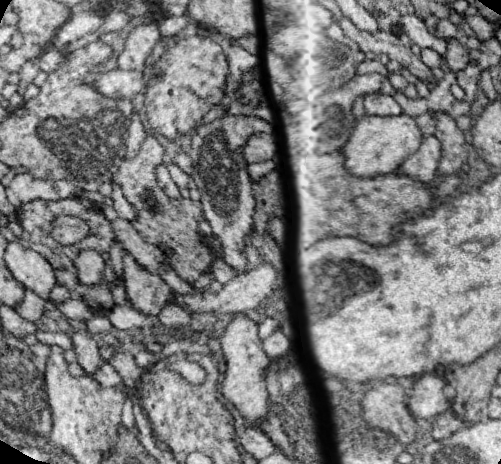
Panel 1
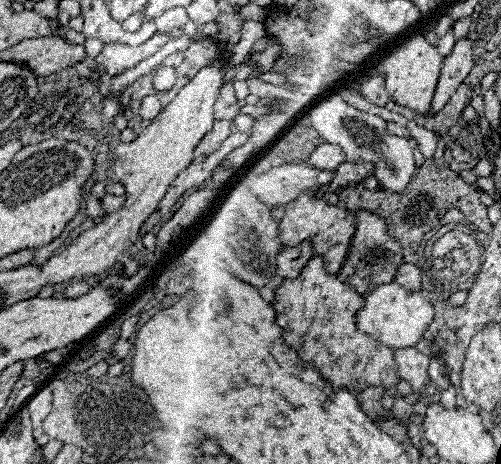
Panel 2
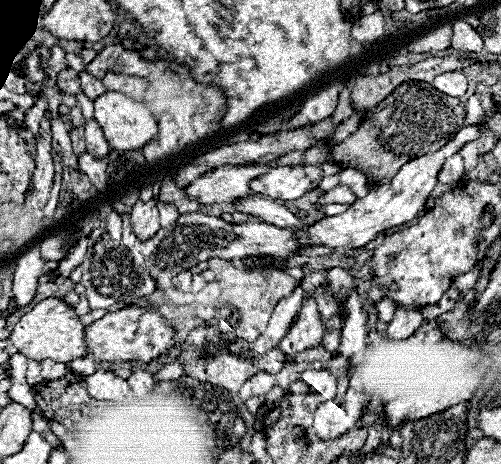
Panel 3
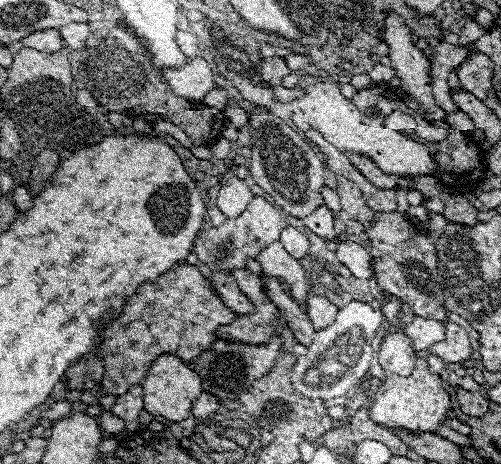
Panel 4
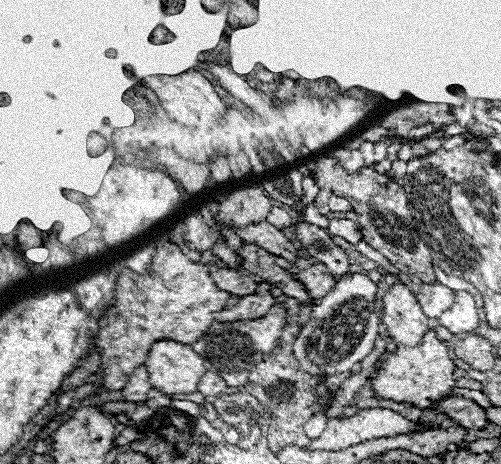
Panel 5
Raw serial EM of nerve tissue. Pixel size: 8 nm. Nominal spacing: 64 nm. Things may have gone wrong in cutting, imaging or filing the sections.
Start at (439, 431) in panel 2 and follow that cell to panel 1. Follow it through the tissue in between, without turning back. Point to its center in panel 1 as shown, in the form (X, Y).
(499, 137)

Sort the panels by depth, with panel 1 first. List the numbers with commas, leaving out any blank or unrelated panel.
1, 3, 5, 4, 2

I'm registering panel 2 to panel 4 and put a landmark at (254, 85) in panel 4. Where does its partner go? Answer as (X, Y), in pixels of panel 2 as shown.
(119, 231)

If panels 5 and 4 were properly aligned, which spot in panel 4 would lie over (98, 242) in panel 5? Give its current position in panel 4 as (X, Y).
(93, 196)

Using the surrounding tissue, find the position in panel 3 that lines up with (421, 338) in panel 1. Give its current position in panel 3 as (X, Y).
(331, 49)

